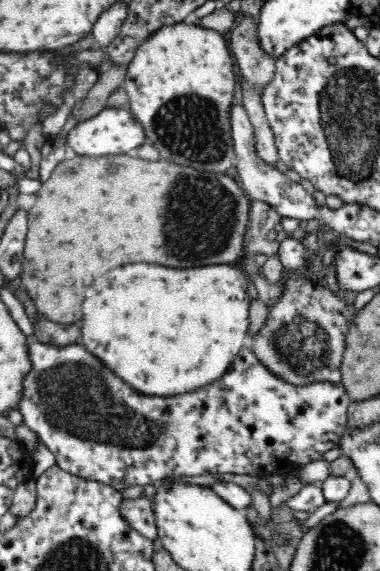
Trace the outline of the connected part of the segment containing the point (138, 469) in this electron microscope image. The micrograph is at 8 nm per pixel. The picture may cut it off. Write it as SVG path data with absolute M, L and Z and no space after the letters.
M31 339L30 359L32 360L31 371L26 375L22 400L19 404L25 425L38 433L40 441L54 454L55 462L62 470L85 478L95 480L104 484L110 484L118 491L131 486L157 484L162 479L175 476L202 476L202 474L230 473L230 474L253 474L254 476L285 475L309 462L320 460L325 452L337 446L343 432L347 429L347 408L351 398L342 384L330 382L319 382L308 387L296 387L282 378L272 375L268 368L264 367L250 348L244 348L231 368L222 378L193 390L192 392L178 394L176 396L146 396L142 392L136 392L130 384L124 384L110 368L106 368L96 356L86 352L84 346L70 344L70 346L56 346L41 344L40 341Z

